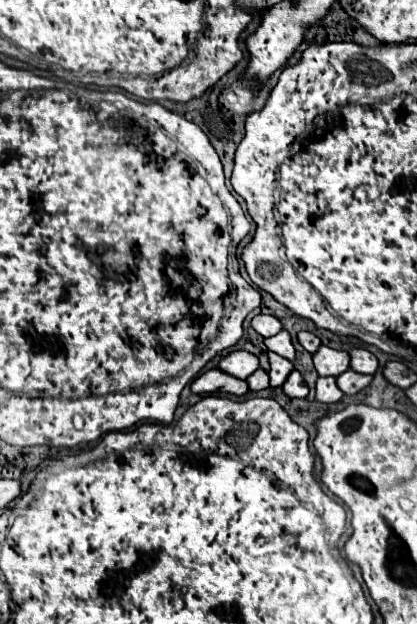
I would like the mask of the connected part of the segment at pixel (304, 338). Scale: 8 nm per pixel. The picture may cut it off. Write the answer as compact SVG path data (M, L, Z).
M298 332L298 342L304 346L304 350L308 350L310 354L314 354L320 346L320 338L314 336L312 332Z

